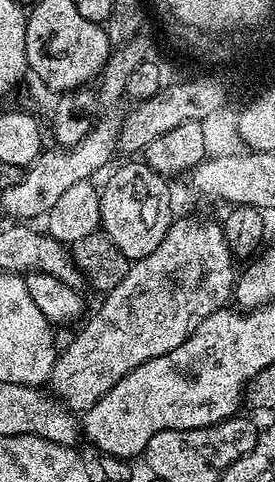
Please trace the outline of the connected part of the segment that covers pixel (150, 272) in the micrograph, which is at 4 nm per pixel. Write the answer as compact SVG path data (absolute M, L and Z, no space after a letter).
M200 217L173 220L166 231L166 239L162 239L150 255L129 264L126 279L122 279L122 283L118 283L118 287L109 293L103 294L104 302L97 307L96 314L79 326L80 333L78 329L65 349L59 350L50 378L51 392L73 411L94 407L94 403L98 403L98 399L102 399L102 395L118 383L118 379L130 375L134 367L142 367L142 363L158 359L158 355L166 355L166 351L174 351L174 347L181 345L198 327L198 323L206 319L206 315L225 308L234 297L238 276L236 265L237 258L232 256L223 228L217 222L215 225Z

